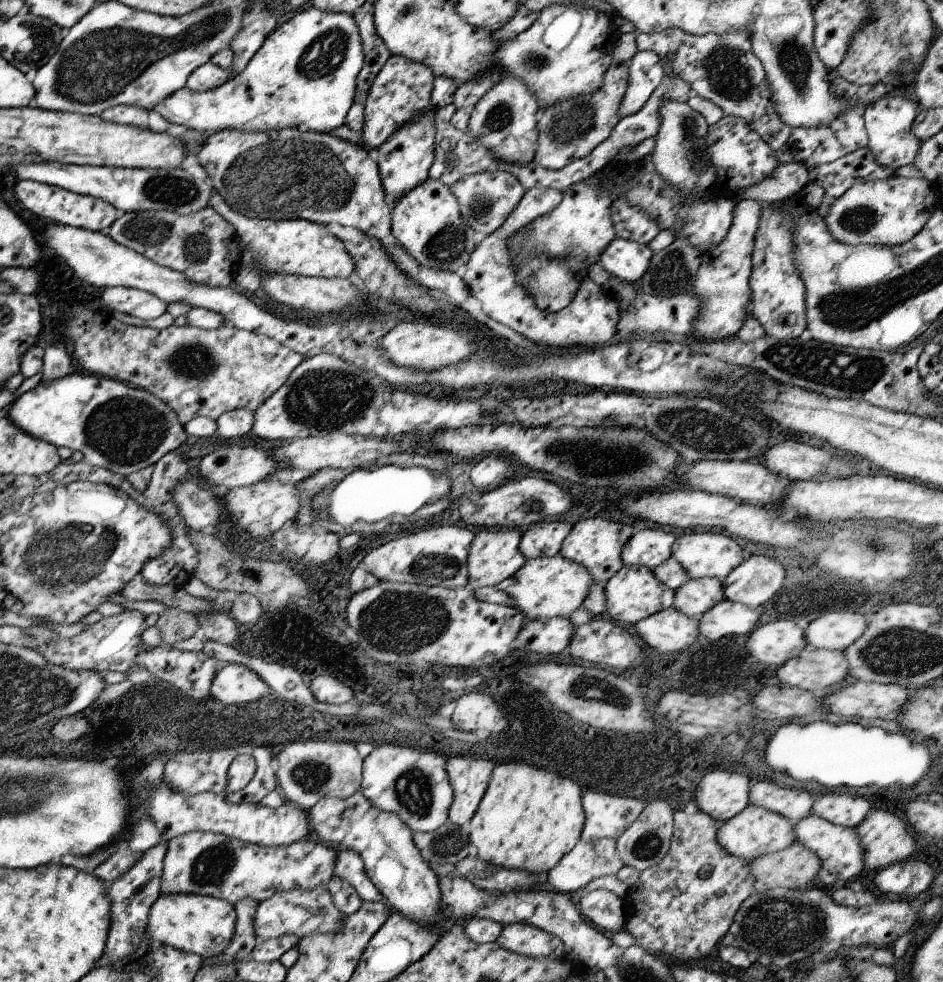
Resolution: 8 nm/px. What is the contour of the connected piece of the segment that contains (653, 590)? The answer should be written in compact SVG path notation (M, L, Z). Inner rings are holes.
M621 568L619 572L615 572L615 576L611 576L611 580L605 582L603 586L603 594L607 598L607 610L605 610L605 618L609 618L611 622L623 622L623 624L637 624L643 618L649 618L661 610L667 610L673 606L673 590L667 588L665 584L661 584L653 572L649 568Z

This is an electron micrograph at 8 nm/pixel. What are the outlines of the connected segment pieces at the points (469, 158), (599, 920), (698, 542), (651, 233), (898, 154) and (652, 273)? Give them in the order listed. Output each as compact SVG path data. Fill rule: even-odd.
M665 74L663 80L657 84L657 88L653 90L653 94L649 96L649 100L645 102L645 106L633 114L633 116L627 116L623 120L617 122L617 126L613 128L613 132L609 134L609 138L605 142L601 142L597 148L593 148L593 152L589 156L585 156L583 160L573 160L569 166L561 168L561 170L543 170L539 168L539 164L531 162L527 164L525 168L511 168L509 164L503 164L501 160L497 160L493 156L493 152L489 152L489 148L485 148L483 144L479 144L477 140L473 140L469 134L457 130L453 124L451 124L451 116L455 112L455 106L453 104L447 104L445 108L437 108L435 114L433 114L433 120L435 120L435 142L433 142L433 150L435 150L435 158L433 158L433 164L429 168L429 180L435 178L437 182L443 182L447 186L453 186L455 182L459 182L463 176L471 176L471 174L483 174L483 172L503 172L507 170L507 174L513 174L513 176L527 176L527 188L529 186L547 186L549 190L559 190L561 194L567 192L571 186L579 184L579 182L585 182L589 180L593 174L601 172L603 166L607 166L611 160L615 160L623 150L631 150L635 148L637 144L641 144L643 140L647 138L655 138L657 132L659 132L659 126L661 126L661 114L659 114L659 108L667 102L687 102L689 98L693 96L693 88L689 88L689 84L679 78L679 76L673 76L673 74Z
M593 890L581 896L577 908L581 908L581 916L585 916L599 932L607 938L621 932L625 928L625 910L621 898L607 890Z
M689 532L689 534L681 534L673 548L671 548L671 558L675 558L681 568L687 572L689 580L699 580L699 578L717 578L717 580L725 580L725 576L737 568L743 562L741 556L741 548L737 542L733 542L727 536L721 534L713 534L713 532Z
M619 198L611 204L611 222L615 228L615 236L621 240L631 240L637 244L649 244L661 230L657 224L643 214L641 210L633 208L627 200Z
M889 92L883 98L867 104L865 112L863 112L863 122L865 122L865 130L867 130L867 150L873 152L877 164L881 168L891 168L893 172L905 166L913 164L913 158L917 156L917 150L921 146L921 140L915 138L915 134L911 132L911 124L913 118L917 116L917 102L911 102L909 98L905 98L903 92Z
M673 240L667 248L653 254L647 272L635 284L641 294L669 298L693 290L701 254L687 240Z

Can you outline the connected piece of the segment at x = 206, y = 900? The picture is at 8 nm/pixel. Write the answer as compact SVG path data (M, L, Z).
M161 894L149 908L147 932L153 940L169 948L197 954L201 960L211 960L227 948L235 932L235 922L235 908L225 900L201 894Z

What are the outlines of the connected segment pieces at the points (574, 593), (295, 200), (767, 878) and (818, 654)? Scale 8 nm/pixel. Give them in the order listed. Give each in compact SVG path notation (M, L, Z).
M555 554L551 558L541 556L535 560L527 560L511 578L515 578L515 584L505 588L505 594L509 594L515 600L515 608L525 614L525 620L543 620L549 618L569 618L583 602L583 598L589 592L589 586L593 584L591 574L571 560L565 560L561 554Z
M297 128L255 134L223 130L207 138L197 152L197 162L211 178L213 188L225 204L249 220L307 220L321 226L337 222L341 226L353 226L369 238L377 238L381 242L391 240L391 210L383 200L385 192L379 168L367 154L365 146L351 144L333 134L303 132Z
M793 842L789 848L775 854L765 854L749 862L753 880L759 880L769 890L801 890L821 868L819 858L803 844Z
M805 648L797 658L787 660L777 668L781 686L799 688L803 692L831 692L831 686L847 676L847 660L843 652Z

